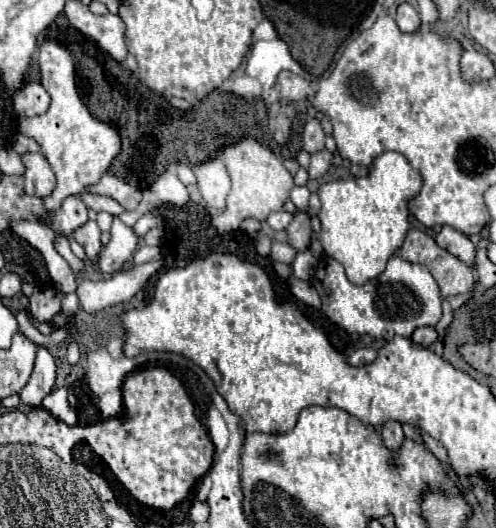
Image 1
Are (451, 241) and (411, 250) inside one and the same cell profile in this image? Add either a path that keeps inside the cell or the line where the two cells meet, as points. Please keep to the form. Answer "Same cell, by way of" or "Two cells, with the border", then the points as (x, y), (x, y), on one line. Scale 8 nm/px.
Two cells, with the border (434, 235), (436, 243), (440, 247), (449, 251), (466, 265), (474, 267)

